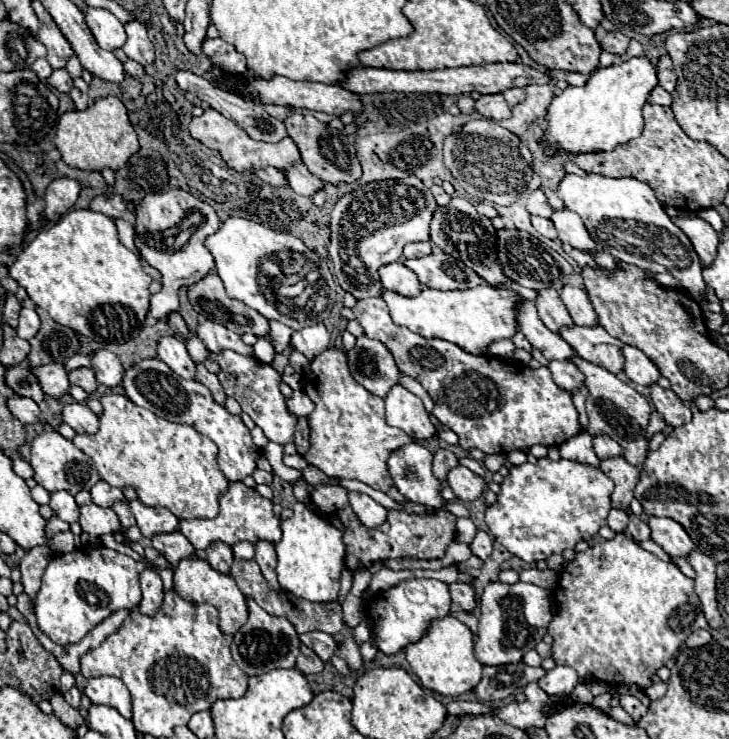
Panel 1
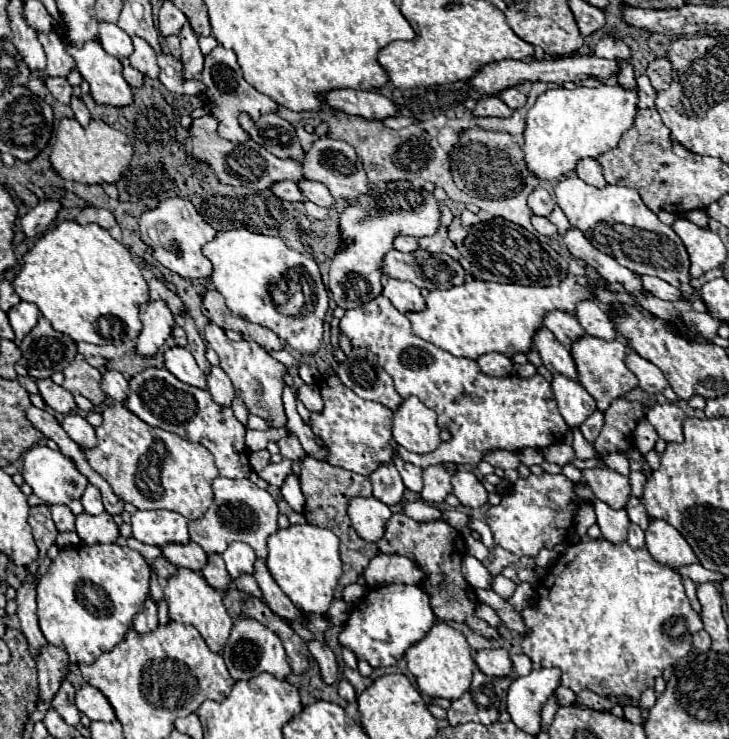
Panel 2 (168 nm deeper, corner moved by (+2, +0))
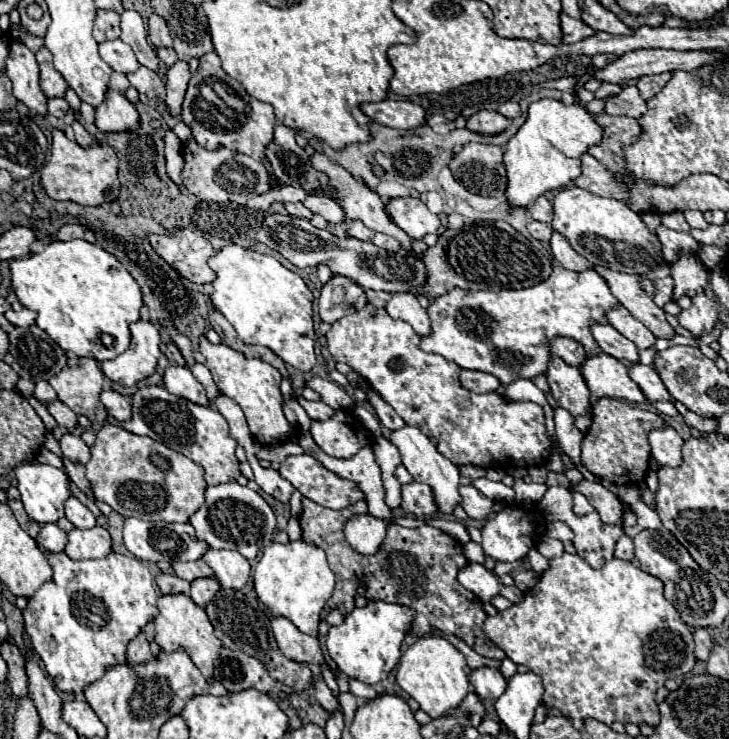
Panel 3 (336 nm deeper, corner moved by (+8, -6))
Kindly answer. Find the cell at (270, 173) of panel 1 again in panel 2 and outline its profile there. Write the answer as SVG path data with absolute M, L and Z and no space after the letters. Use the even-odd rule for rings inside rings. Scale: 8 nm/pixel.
M277 181L275 185L271 185L271 191L273 191L273 195L277 195L279 199L285 199L285 201L303 201L305 199L301 195L297 183L293 183L293 181Z

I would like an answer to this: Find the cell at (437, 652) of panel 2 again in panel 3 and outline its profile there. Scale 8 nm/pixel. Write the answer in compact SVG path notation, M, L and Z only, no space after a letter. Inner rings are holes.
M427 635L417 639L399 659L397 667L397 685L413 697L419 707L429 713L433 719L449 713L451 709L459 707L459 703L469 693L469 667L465 657L443 637Z

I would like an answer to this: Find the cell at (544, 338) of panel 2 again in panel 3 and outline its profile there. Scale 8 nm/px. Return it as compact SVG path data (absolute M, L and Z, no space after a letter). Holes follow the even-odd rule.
M553 357L545 377L559 407L565 407L565 411L569 411L575 419L591 415L593 405L589 387L585 387L585 379L577 367L569 367L563 359Z

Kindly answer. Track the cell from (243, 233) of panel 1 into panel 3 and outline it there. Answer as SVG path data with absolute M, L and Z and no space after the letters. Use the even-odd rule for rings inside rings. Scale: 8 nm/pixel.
M239 245L223 247L209 259L209 265L217 273L211 301L235 327L239 339L247 345L269 347L287 365L299 371L311 371L317 361L313 353L313 295L303 279L277 259Z

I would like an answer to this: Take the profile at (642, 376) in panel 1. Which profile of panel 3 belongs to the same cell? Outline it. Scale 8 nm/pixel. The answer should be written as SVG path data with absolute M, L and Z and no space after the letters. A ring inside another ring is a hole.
M633 365L629 369L629 377L641 387L641 391L645 393L645 397L655 403L655 401L671 401L671 395L667 391L667 387L663 385L659 373L649 367L649 365Z

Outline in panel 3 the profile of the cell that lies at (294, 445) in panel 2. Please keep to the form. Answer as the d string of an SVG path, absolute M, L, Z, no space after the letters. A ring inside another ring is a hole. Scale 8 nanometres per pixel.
M293 455L293 457L287 457L287 459L281 463L279 473L281 473L303 497L307 497L307 499L311 499L311 501L315 501L315 503L319 503L319 505L323 505L323 507L327 507L327 509L339 511L339 509L345 509L345 507L349 507L349 505L353 505L353 503L365 499L365 493L363 493L353 481L343 479L343 477L335 475L333 471L325 469L325 467L323 467L315 457L311 457L311 455Z

